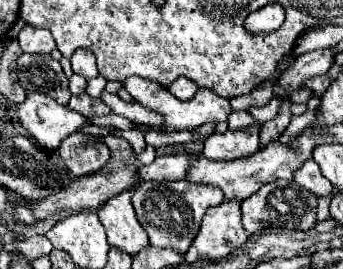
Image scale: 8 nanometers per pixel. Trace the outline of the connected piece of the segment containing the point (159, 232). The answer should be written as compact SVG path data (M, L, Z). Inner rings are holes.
M143 181L133 189L131 201L151 245L161 249L171 247L185 253L197 237L205 211L211 205L223 203L225 197L223 191L215 189L213 185L191 185L191 181Z

